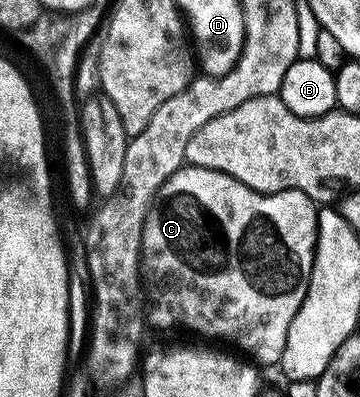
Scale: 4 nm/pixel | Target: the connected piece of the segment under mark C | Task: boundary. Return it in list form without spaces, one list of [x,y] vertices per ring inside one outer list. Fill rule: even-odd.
[[[186,165],[174,172],[160,187],[153,205],[146,213],[146,222],[142,225],[142,264],[144,289],[148,301],[154,306],[148,309],[148,321],[158,329],[170,329],[173,325],[183,325],[202,337],[219,337],[222,341],[231,341],[238,349],[247,353],[251,362],[262,365],[277,366],[284,355],[284,347],[288,343],[288,327],[292,327],[292,319],[296,319],[296,311],[300,311],[300,303],[304,303],[304,295],[308,291],[310,272],[314,266],[314,244],[318,241],[318,211],[314,205],[315,198],[299,189],[289,189],[279,193],[258,193],[249,189],[244,183],[232,179],[232,175],[224,175],[220,171],[212,171],[204,167]]]

